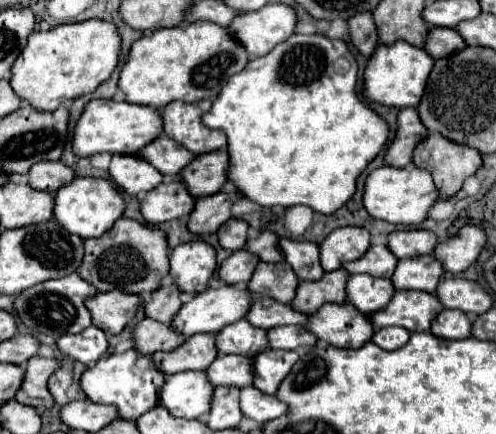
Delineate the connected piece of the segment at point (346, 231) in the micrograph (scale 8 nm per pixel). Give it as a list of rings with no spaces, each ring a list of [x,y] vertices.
[[[344,226],[332,230],[320,244],[320,262],[326,272],[338,270],[344,262],[362,258],[370,248],[370,234],[366,228]]]

